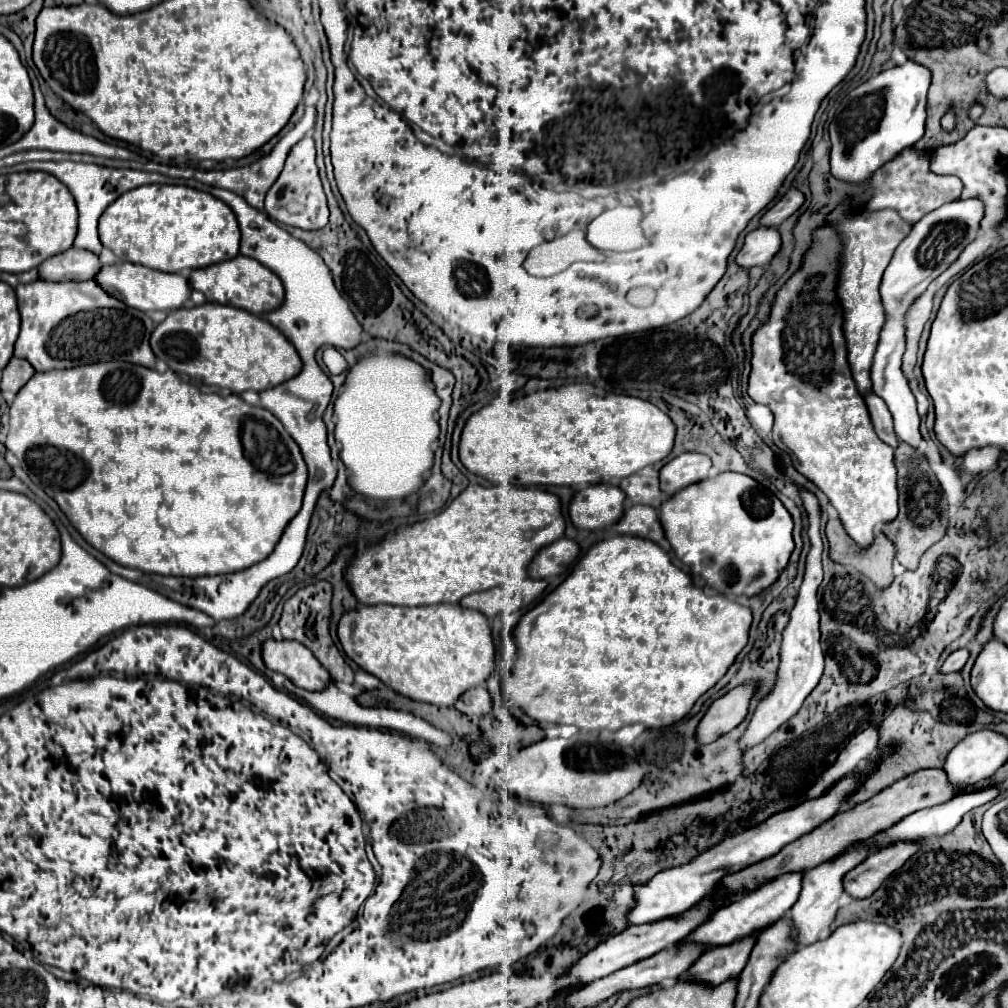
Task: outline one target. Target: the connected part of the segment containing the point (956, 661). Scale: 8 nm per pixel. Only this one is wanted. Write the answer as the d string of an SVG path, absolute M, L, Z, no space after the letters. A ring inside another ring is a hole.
M957 649L955 653L951 653L947 657L947 661L943 663L941 667L941 673L951 673L951 671L961 671L963 665L967 663L969 659L969 649Z

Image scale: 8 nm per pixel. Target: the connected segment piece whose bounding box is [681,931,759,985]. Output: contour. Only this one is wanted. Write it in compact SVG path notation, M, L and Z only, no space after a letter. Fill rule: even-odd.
M759 931L751 933L747 937L741 937L729 945L721 945L721 947L715 947L715 949L703 953L697 959L697 963L689 971L685 971L681 977L715 983L715 985L727 981L729 977L737 977L741 973L741 969L745 967L757 937L759 937Z

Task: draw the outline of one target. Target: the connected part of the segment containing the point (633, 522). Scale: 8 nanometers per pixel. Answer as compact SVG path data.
M633 505L629 507L619 523L613 525L613 529L621 535L635 535L643 539L651 539L655 543L661 543L665 539L663 527L659 523L659 515L649 505Z

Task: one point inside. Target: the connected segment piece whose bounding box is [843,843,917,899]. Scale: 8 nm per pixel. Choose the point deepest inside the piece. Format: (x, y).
(862, 881)

